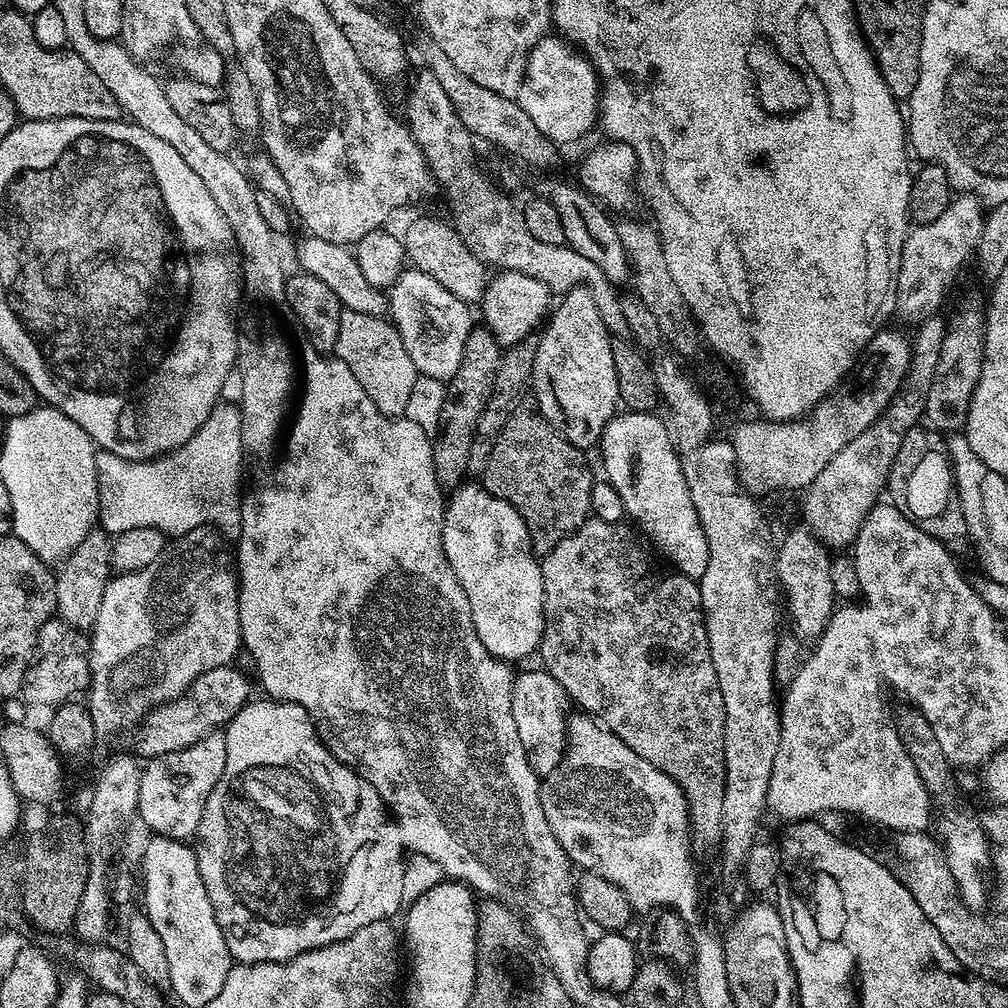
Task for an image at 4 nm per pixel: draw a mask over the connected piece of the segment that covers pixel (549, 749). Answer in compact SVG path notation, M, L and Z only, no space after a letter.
M536 668L529 672L515 673L512 682L512 705L514 726L518 726L518 738L522 738L522 746L528 755L530 766L537 776L543 778L548 776L550 770L554 770L554 766L558 766L558 762L564 757L564 746L568 742L568 722L566 711L564 712L564 688L550 673Z

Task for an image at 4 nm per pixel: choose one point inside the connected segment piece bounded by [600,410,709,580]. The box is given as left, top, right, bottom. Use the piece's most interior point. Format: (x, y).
(639, 457)

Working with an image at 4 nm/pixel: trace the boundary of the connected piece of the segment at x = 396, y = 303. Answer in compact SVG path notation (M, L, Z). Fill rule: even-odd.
M411 266L405 267L394 281L387 298L391 323L401 336L402 344L417 373L445 382L451 380L458 370L458 362L462 362L466 338L474 327L473 309L446 290L441 283L430 278L430 275Z

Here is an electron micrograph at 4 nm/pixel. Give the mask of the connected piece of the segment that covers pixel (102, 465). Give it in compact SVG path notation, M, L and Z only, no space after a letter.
M217 403L206 422L202 422L199 430L185 444L173 452L165 452L155 460L127 460L118 458L118 454L97 451L96 478L100 499L98 524L105 533L119 534L135 528L154 528L163 532L165 537L175 538L185 536L195 528L209 526L217 530L239 529L242 481L246 476L242 422L239 407L235 403L224 403Z

